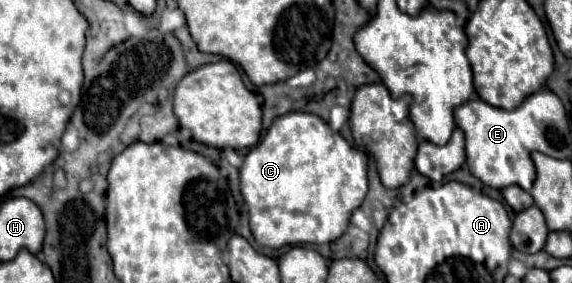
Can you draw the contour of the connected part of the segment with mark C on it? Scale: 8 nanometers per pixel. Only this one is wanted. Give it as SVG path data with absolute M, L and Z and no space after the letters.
M286 113L274 119L266 137L248 151L240 169L240 191L248 205L250 229L260 247L284 247L284 245L322 245L336 241L348 227L350 215L366 197L366 153L350 147L350 143L332 131L326 121L310 113Z

